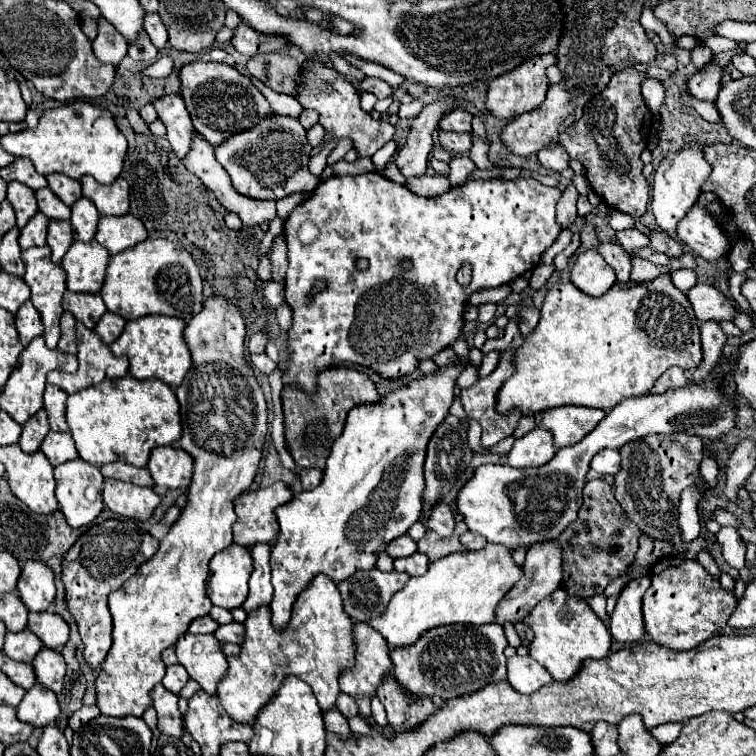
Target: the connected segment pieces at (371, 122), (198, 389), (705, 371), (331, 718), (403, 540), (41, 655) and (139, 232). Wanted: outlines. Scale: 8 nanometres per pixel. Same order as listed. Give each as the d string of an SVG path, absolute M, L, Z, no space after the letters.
M305 59L305 63L301 65L303 71L299 71L299 77L295 79L297 83L297 91L295 91L295 99L305 107L305 109L315 109L319 113L319 125L323 125L325 133L331 135L333 139L327 141L323 145L323 149L309 159L309 171L313 175L321 175L321 171L325 169L325 161L327 155L335 149L337 141L341 139L351 139L353 149L357 151L359 159L363 157L371 157L375 151L379 151L385 143L389 143L393 139L395 127L389 121L377 121L373 119L369 113L365 113L359 105L359 91L357 87L339 71L335 71L327 61L323 59Z
M211 295L203 301L201 311L191 317L183 331L185 343L191 351L193 365L185 375L185 381L175 391L181 405L181 425L183 437L173 445L187 451L193 457L193 477L187 489L187 505L181 509L179 519L171 525L169 533L159 541L157 553L147 559L119 591L109 594L109 611L113 617L113 645L107 653L105 663L97 675L97 705L103 715L141 717L147 707L151 707L149 691L161 683L165 675L165 665L161 661L161 651L175 645L175 639L183 635L189 623L201 615L207 615L213 607L207 597L207 577L209 559L233 543L231 525L235 523L233 501L249 489L253 483L261 451L267 433L267 405L263 389L255 379L255 371L245 359L245 321L241 311L227 303L225 295Z
M703 321L701 325L701 345L703 345L703 361L693 373L693 381L699 383L709 375L709 371L715 367L715 363L721 357L721 351L727 343L727 335L723 329L719 329L719 321Z
M333 707L333 711L329 709L327 713L323 713L325 717L325 727L327 731L333 731L333 733L339 733L341 737L347 737L351 733L349 725L347 725L347 719L341 715L341 711L337 707Z
M401 535L397 539L393 539L391 543L387 543L387 553L397 559L397 557L407 557L407 555L413 555L417 549L417 543L409 537L409 535Z
M43 647L33 659L33 669L41 685L51 689L53 693L61 693L65 677L65 661L59 651Z
M121 215L121 217L101 217L95 239L109 249L111 255L121 253L123 249L129 249L141 241L147 239L147 231L139 219L133 215Z

